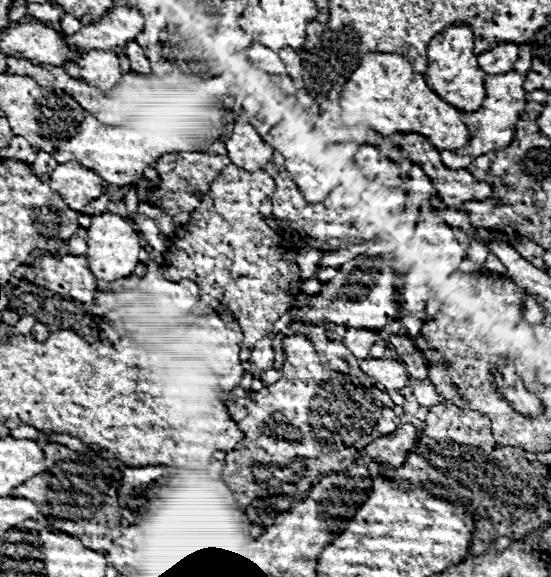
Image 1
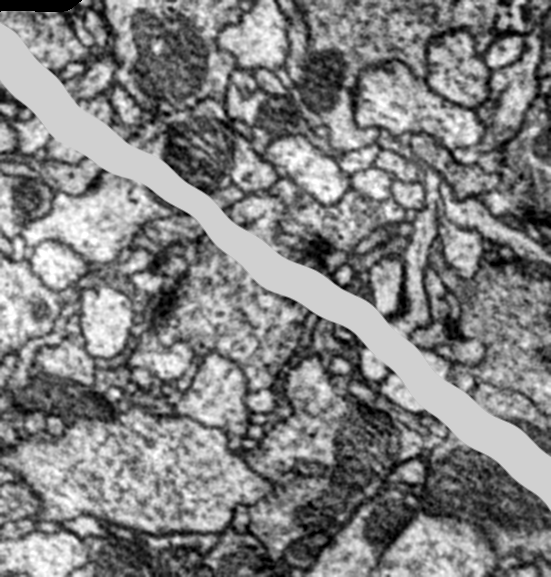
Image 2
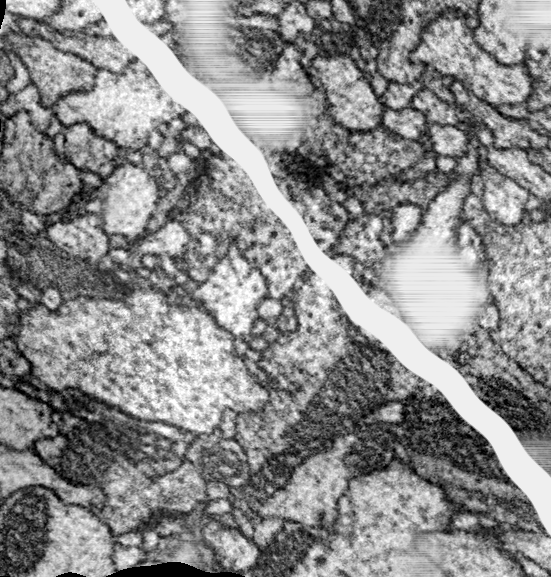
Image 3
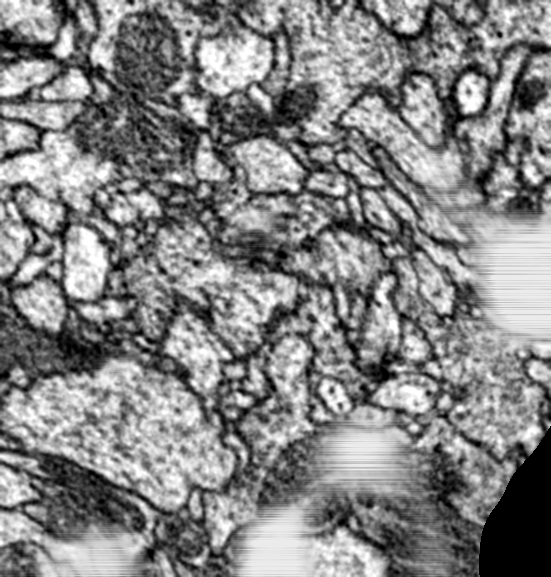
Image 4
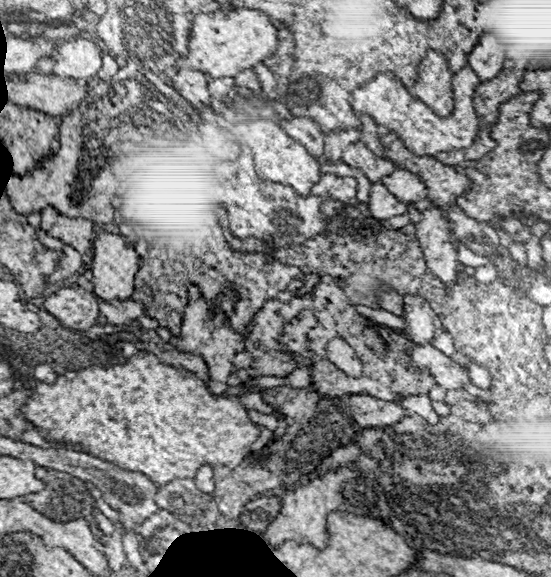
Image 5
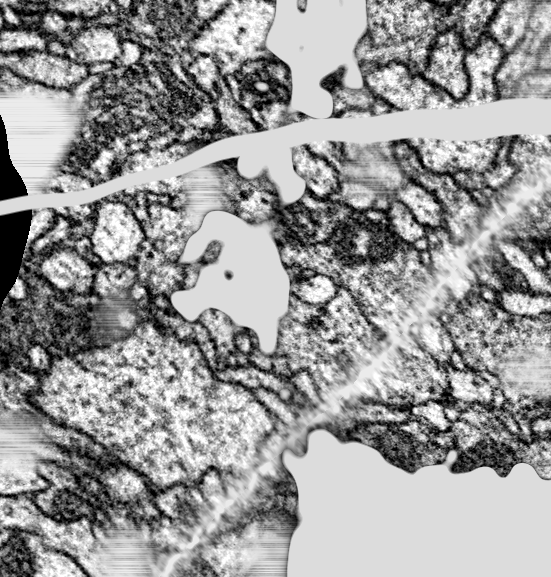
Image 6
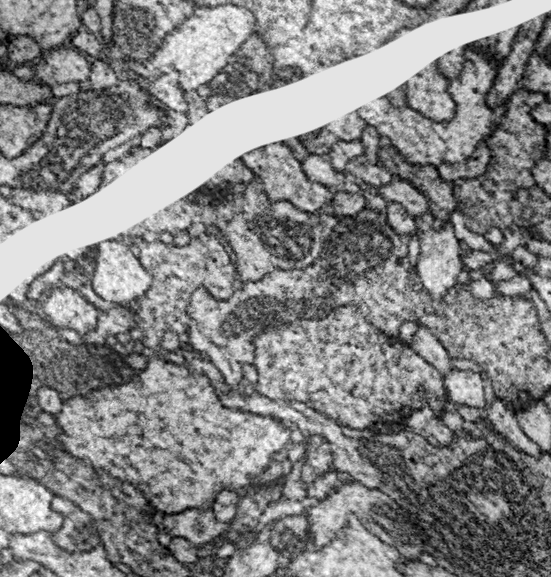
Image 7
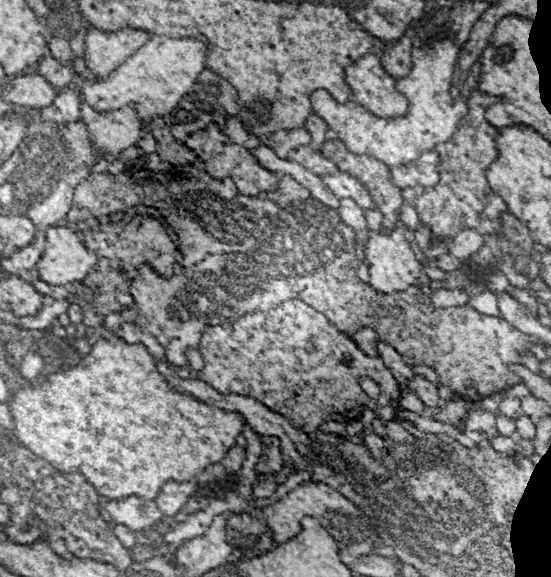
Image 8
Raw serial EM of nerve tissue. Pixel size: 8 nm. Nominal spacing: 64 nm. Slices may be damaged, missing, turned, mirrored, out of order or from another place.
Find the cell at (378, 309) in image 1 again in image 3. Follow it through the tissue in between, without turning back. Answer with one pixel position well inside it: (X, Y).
(408, 218)

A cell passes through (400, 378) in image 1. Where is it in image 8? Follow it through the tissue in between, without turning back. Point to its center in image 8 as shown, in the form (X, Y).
(427, 392)

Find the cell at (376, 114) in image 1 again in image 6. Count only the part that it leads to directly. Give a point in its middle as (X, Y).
(442, 147)

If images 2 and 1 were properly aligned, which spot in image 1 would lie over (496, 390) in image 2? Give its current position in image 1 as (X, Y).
(458, 411)

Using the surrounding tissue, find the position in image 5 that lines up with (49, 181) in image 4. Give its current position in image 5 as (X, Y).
(75, 190)

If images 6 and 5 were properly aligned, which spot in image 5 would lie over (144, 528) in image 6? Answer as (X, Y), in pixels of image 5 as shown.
(138, 520)

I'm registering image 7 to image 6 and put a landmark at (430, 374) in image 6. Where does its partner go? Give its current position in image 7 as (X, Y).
(421, 377)

